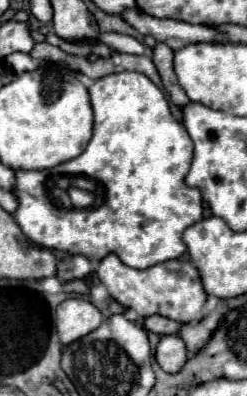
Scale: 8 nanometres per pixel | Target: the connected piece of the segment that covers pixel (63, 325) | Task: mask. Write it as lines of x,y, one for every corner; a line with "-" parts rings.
71,297
57,307
57,331
63,345
69,345
95,331
101,321
103,315
99,309
83,297

